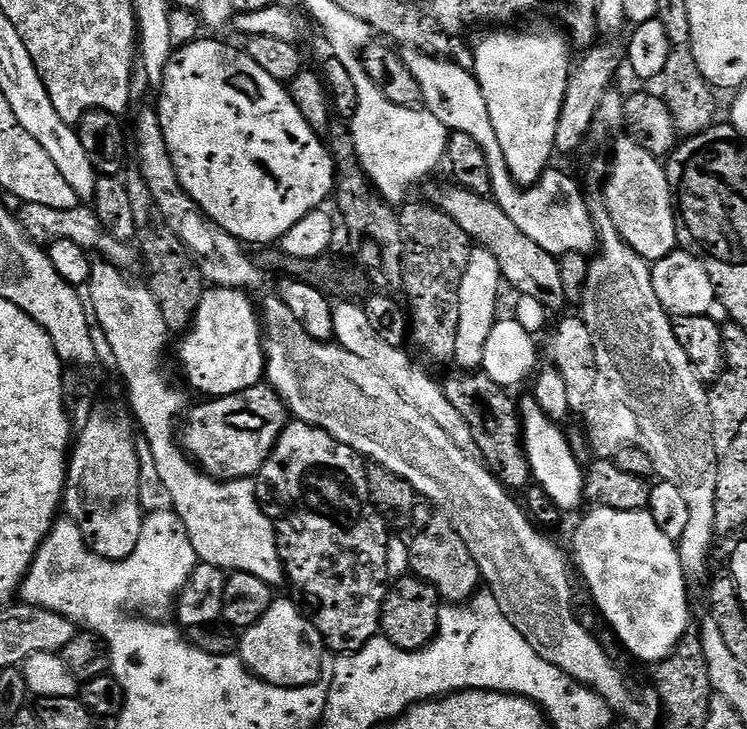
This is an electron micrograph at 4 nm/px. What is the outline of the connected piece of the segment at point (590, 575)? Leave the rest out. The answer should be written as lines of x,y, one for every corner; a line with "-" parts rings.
593,507
592,512
588,512
584,516
584,521
576,528
576,537
572,540
571,555
574,557
575,567
578,569
578,576
584,579
584,584
588,587
588,592
592,595
592,600
596,603
598,611
604,615
604,620
610,627
616,631
618,639
624,642
624,648
636,660
641,660
644,664
655,666
663,662
670,653
673,652
685,639
688,628
688,591
690,585
682,574
682,562
680,561
680,550
677,541
666,538
666,534
662,534
662,530
658,526
655,515
651,511
631,512
630,510
610,510
609,508

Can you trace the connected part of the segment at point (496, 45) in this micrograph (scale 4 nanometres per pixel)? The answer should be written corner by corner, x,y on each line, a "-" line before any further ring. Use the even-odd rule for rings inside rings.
488,30
484,37
476,44
476,49
472,52
471,71
476,77
476,81
482,86
482,94
486,98
486,106
490,109
490,122
494,122
494,134
498,134
498,143
502,145
502,154
508,163
510,174
521,186
537,184
542,178
542,174
553,163
552,156
556,152
556,131
558,130
558,118
562,110
562,102
566,98
566,86
568,85
568,73
574,67
574,56
568,53
570,44
559,31
556,32
504,32
508,30

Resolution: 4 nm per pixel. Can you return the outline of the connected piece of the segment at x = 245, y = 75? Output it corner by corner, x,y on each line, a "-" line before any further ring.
207,38
177,47
166,66
164,84
158,89
158,96
160,96
158,111
162,122
162,134
166,134
166,146
170,150
170,158
174,158
174,170
178,170
178,182
182,182
186,194
190,194
190,198
198,202
200,209
211,220
218,222
222,230
226,230
237,240
248,246
251,244
256,244
255,246
271,245
273,242
280,241
286,234
286,230
290,230
290,226
306,218
306,214
323,209
327,205
324,204
327,200
329,203
336,186
336,167
332,161
329,145
327,143
324,145
318,133
310,130
306,118
302,118
302,110
294,106
287,87
266,74
262,67
248,56
247,51
240,49
239,52
238,49
231,48
230,45
223,44
220,40
207,40

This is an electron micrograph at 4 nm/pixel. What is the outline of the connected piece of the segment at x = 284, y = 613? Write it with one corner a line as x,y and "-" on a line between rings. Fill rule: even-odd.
273,599
270,610
266,610
266,614
262,614
254,626
243,629
240,636
238,659
252,675
265,680
267,684
301,688
321,679
326,645
322,634
318,634
311,619
297,604
292,600

